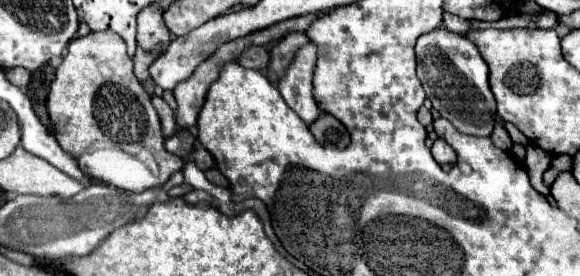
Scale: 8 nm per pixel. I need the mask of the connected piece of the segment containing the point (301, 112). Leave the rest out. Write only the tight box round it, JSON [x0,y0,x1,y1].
[278,41,320,125]

